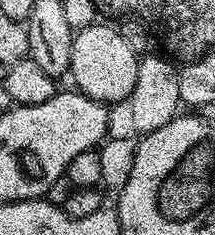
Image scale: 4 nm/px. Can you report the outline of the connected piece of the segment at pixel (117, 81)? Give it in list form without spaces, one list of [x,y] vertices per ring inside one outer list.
[[[94,24],[74,33],[69,74],[77,85],[74,87],[88,98],[106,104],[124,103],[131,98],[135,88],[139,55],[133,51],[131,44],[127,44],[127,40],[123,40],[116,25],[101,25]]]

